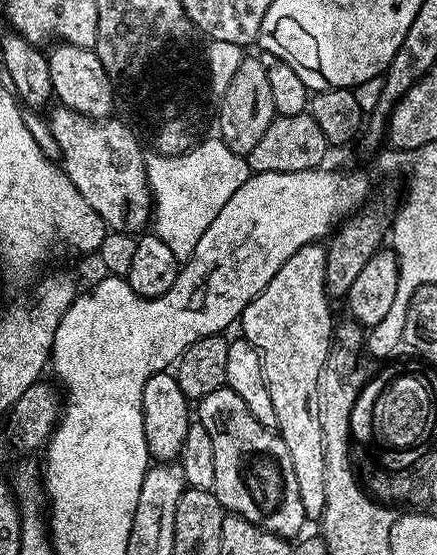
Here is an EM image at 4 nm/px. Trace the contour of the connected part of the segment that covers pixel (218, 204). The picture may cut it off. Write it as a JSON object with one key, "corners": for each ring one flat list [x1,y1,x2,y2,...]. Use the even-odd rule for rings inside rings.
{"corners":[[219,137,204,139,197,142,188,151,180,155,161,155,152,153,147,156,144,169,148,174,148,187,152,191,152,217,151,226,154,234,170,245,170,253,181,263,187,264,188,258,198,249,198,241,202,241,202,233,210,229,210,221,222,213,222,205,242,189,242,185,249,177,248,161,245,156,234,153]]}

